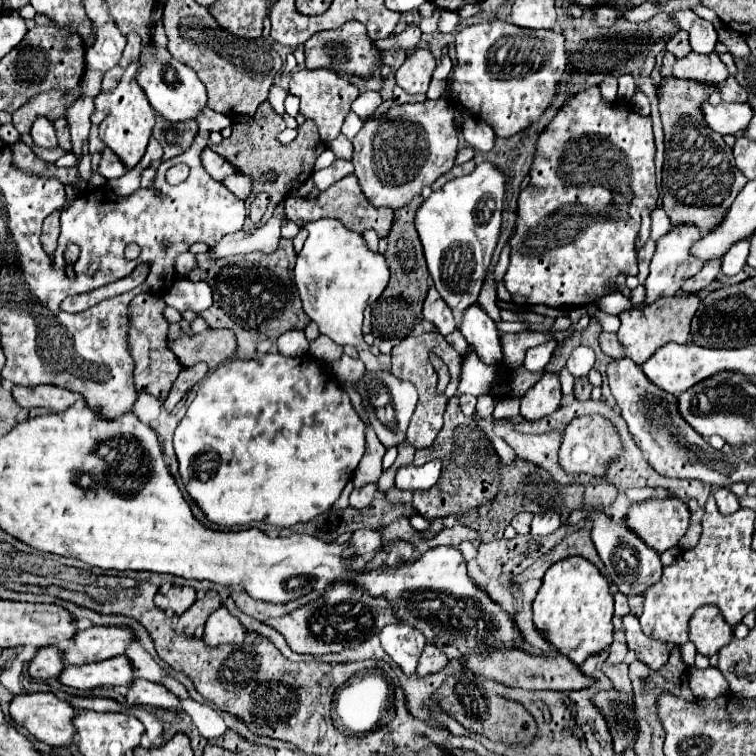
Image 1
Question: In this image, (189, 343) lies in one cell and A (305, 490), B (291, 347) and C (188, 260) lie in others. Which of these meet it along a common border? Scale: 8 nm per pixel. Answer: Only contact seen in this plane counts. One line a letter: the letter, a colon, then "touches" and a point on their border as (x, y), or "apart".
A: touches (222, 362)
B: apart
C: apart

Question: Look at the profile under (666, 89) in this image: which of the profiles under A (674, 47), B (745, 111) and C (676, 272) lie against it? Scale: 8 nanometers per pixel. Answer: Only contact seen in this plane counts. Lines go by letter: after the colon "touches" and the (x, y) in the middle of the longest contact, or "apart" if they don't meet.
A: apart
B: touches (707, 122)
C: touches (691, 224)

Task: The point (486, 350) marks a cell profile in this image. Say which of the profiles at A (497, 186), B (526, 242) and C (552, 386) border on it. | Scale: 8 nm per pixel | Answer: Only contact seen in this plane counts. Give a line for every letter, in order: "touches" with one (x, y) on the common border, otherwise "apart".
A: touches (466, 310)
B: apart
C: apart

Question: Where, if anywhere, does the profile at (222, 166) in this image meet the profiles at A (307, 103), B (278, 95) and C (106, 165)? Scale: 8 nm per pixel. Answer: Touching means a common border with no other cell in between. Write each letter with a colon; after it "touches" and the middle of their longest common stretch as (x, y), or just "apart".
A: apart
B: apart
C: apart

